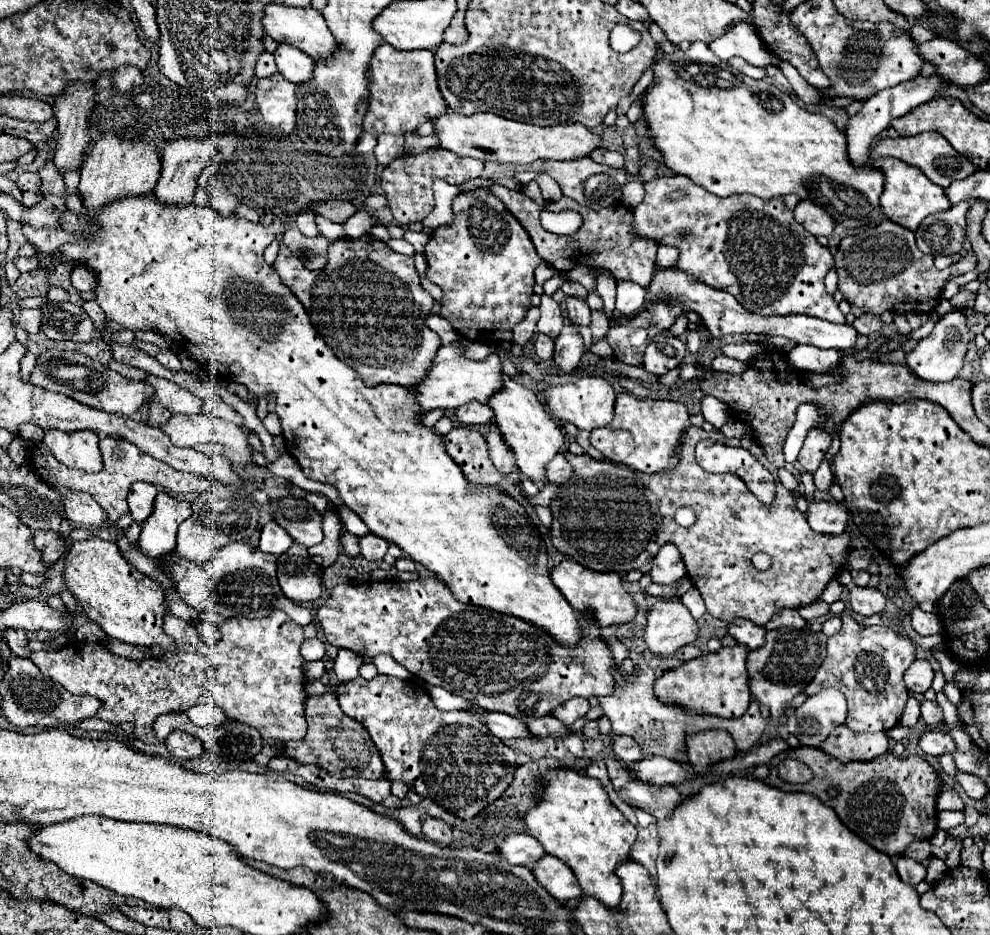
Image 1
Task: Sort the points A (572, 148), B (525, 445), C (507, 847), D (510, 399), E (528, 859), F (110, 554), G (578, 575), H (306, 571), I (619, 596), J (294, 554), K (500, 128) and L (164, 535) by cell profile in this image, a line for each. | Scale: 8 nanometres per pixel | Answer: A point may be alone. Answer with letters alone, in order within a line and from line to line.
A K
B D
C E
F
G I
H J
L

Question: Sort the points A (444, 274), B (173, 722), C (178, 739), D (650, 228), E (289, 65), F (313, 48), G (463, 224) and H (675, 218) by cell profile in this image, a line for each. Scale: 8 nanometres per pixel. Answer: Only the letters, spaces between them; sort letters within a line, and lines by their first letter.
A G
B
C
D H
E
F

